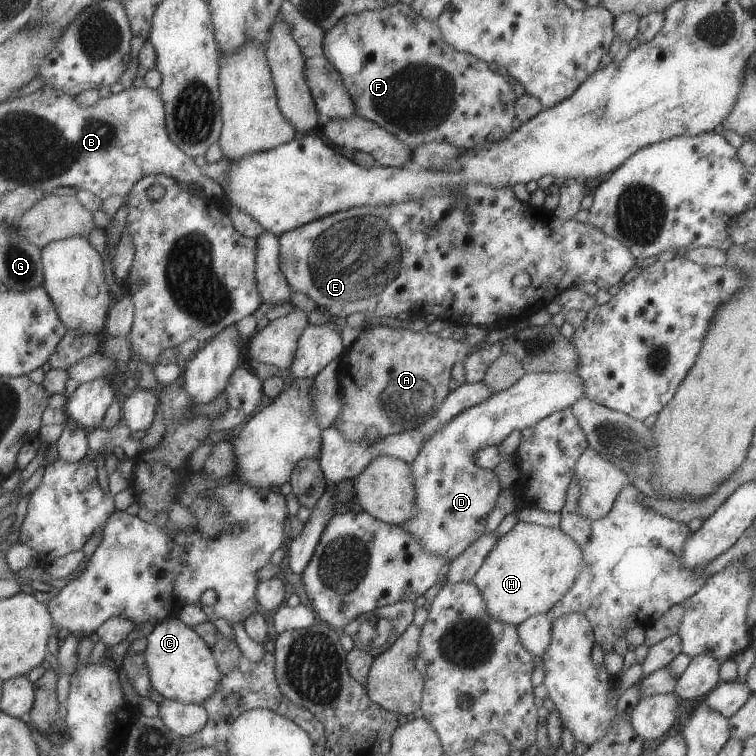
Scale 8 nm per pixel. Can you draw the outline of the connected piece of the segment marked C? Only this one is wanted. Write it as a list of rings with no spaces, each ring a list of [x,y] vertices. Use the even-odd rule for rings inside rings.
[[[171,616],[156,623],[145,638],[147,644],[143,656],[149,680],[163,699],[201,705],[213,694],[221,680],[221,672],[210,647],[194,630],[181,624],[176,616]]]

